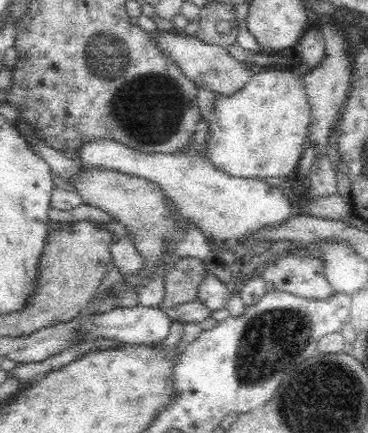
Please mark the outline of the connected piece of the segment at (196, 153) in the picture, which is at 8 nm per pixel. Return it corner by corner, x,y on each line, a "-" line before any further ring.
200,115
193,135
195,149
191,152
141,153
114,140
94,140
78,148
81,165
98,166
139,177
161,189
169,198
182,218
199,227
217,249
229,249
229,252
241,264
251,261
271,249
273,241
259,241
251,245
240,243
239,237
256,232
263,226
280,224
293,213
291,203
278,187
268,185
265,180
251,177
234,177
215,168
205,157
204,149
210,137
209,120

